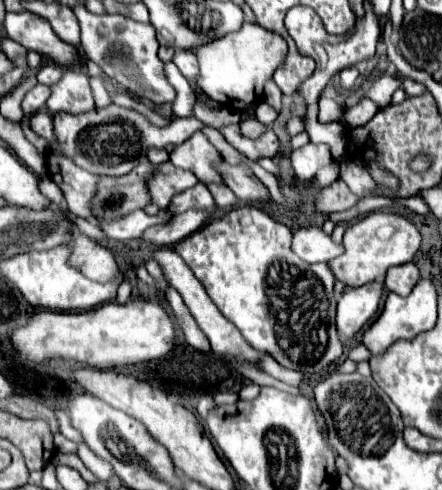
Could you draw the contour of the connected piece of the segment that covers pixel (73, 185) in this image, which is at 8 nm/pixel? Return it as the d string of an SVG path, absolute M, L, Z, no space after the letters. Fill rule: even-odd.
M50 154L50 164L52 164L52 170L48 170L48 176L62 188L68 210L76 216L92 218L90 200L96 194L98 176L78 168L72 160L60 154L54 154L54 156Z

